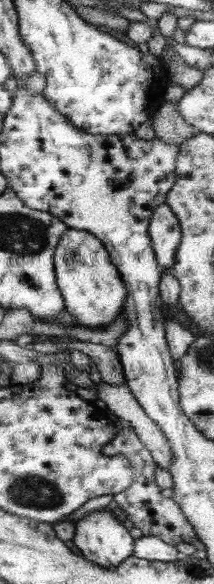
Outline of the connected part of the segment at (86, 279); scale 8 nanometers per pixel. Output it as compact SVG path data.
M69 228L56 244L53 257L56 282L70 316L90 330L112 324L120 316L127 288L104 243L91 232Z

